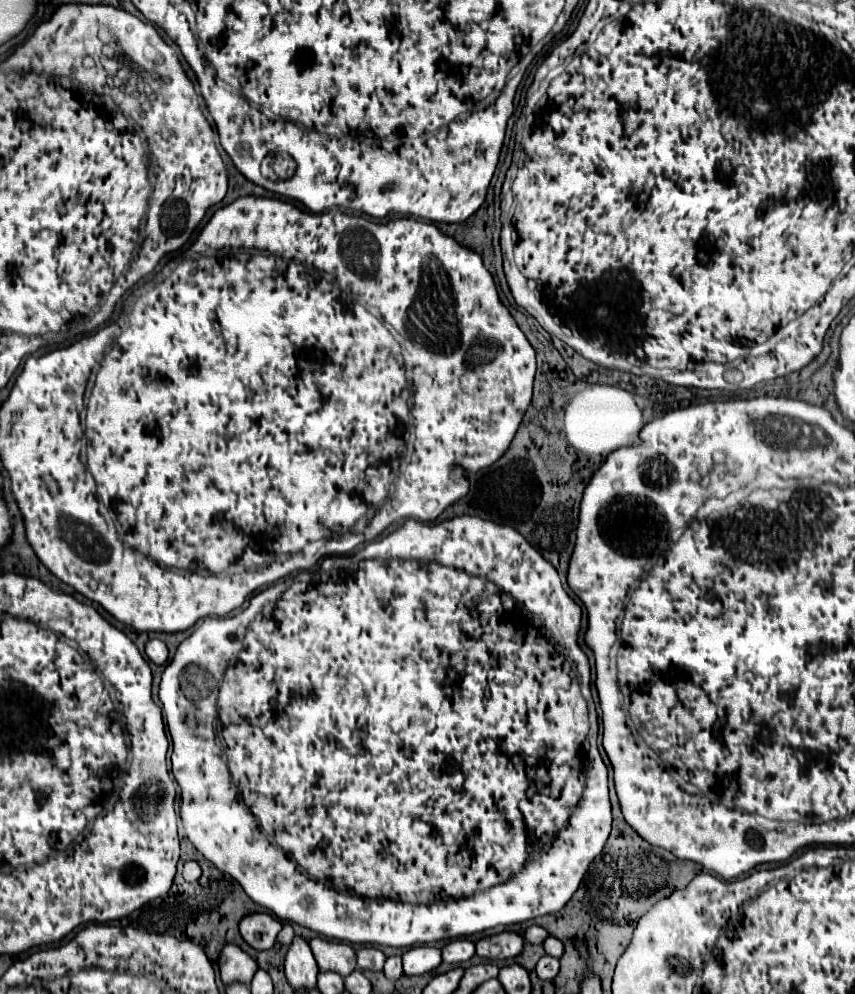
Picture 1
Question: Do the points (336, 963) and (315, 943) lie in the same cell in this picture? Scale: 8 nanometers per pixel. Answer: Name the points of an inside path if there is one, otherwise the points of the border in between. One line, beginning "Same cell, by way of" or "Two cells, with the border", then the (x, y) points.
Same cell, by way of (328, 953)

